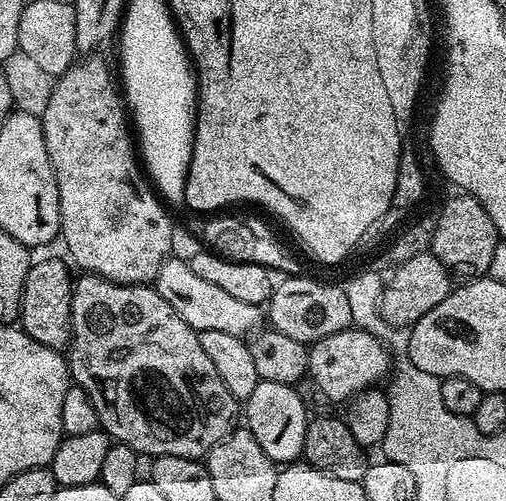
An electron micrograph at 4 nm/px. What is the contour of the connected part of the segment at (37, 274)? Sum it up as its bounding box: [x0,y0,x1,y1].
[19,257,74,351]

